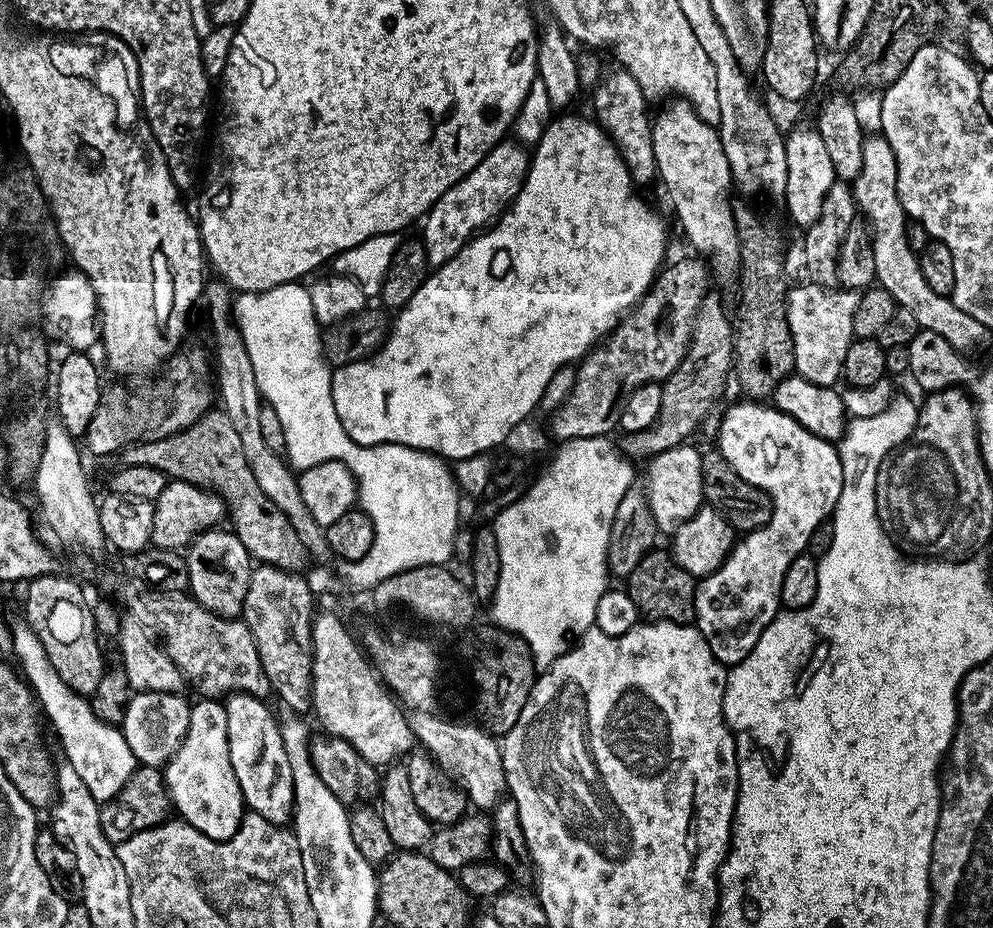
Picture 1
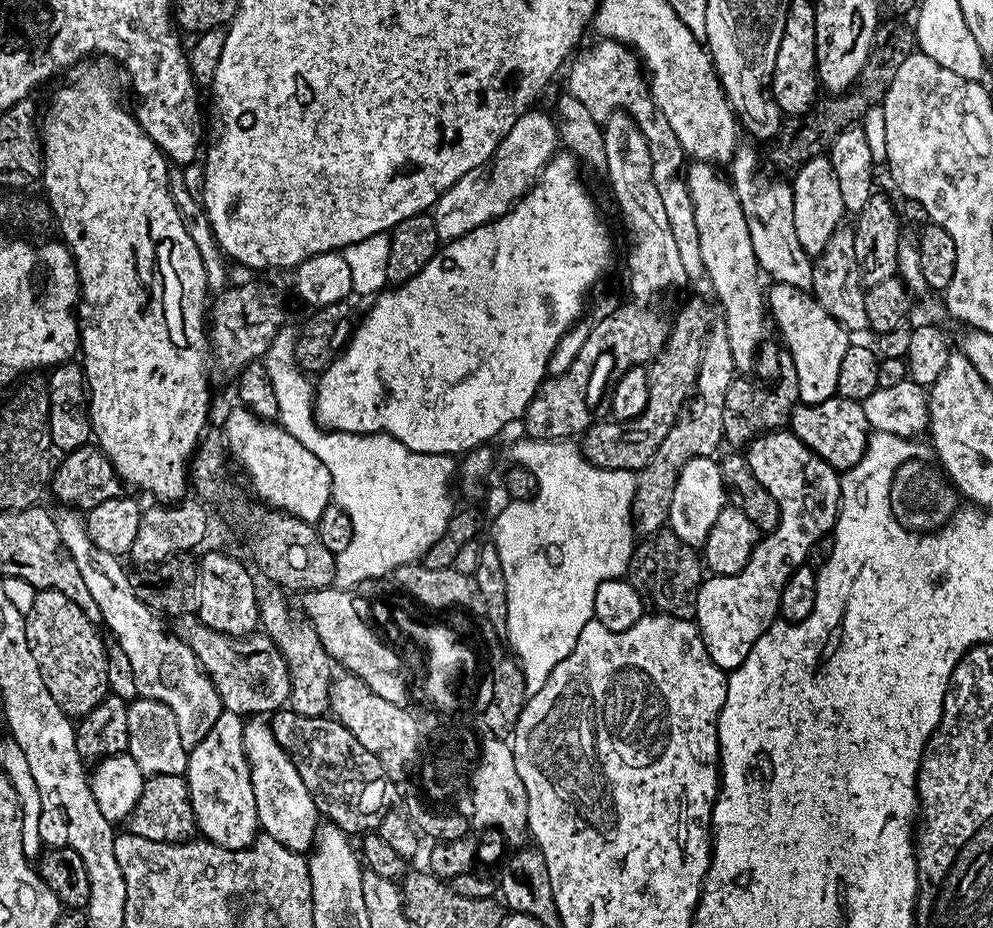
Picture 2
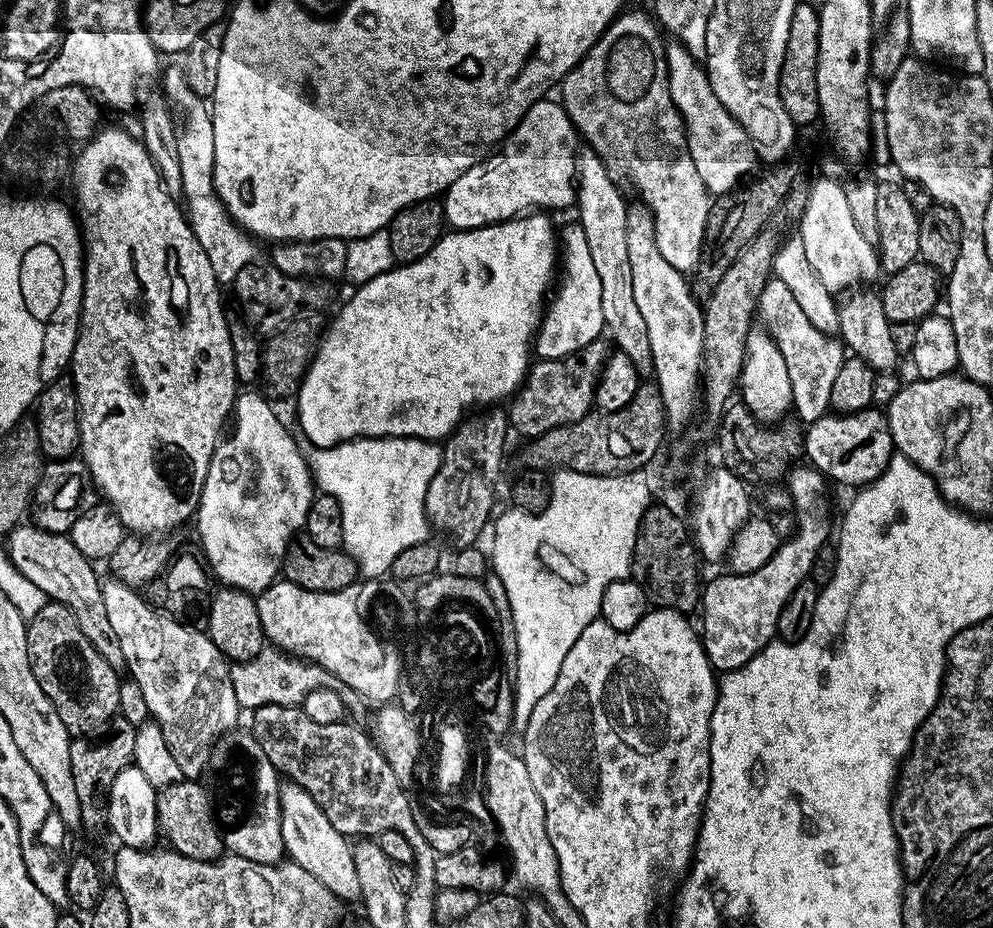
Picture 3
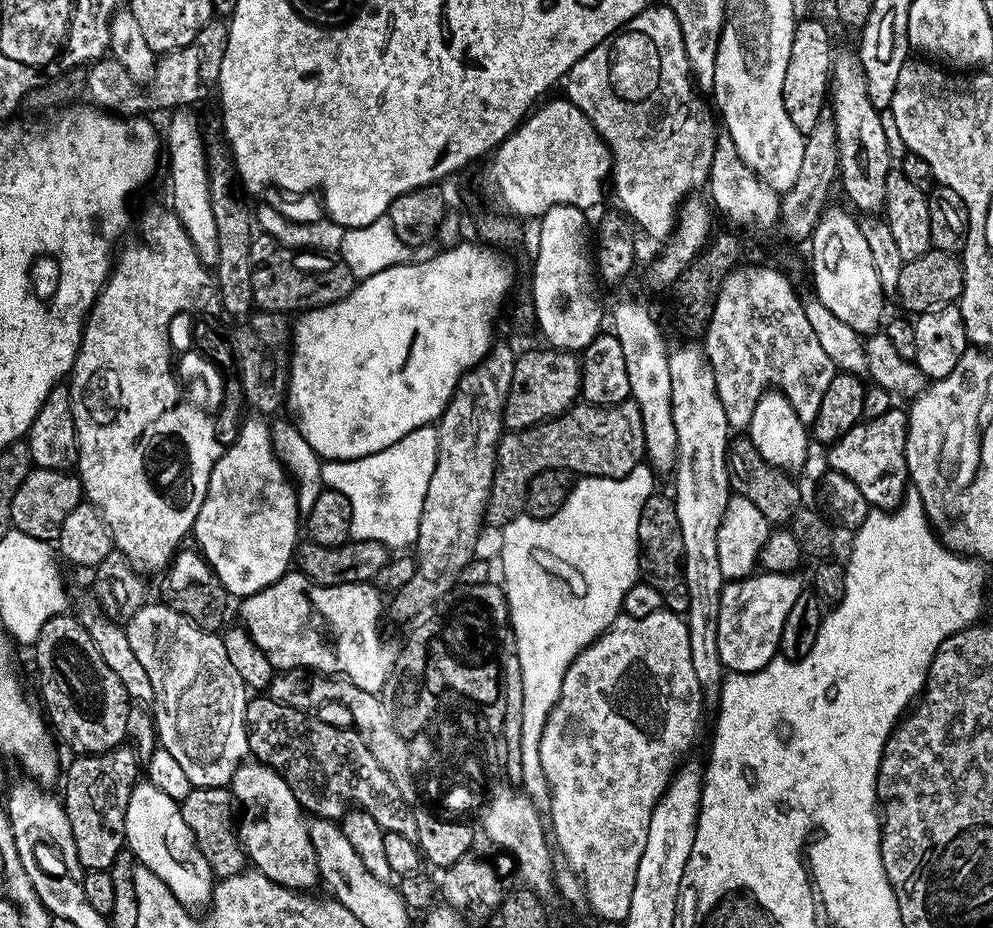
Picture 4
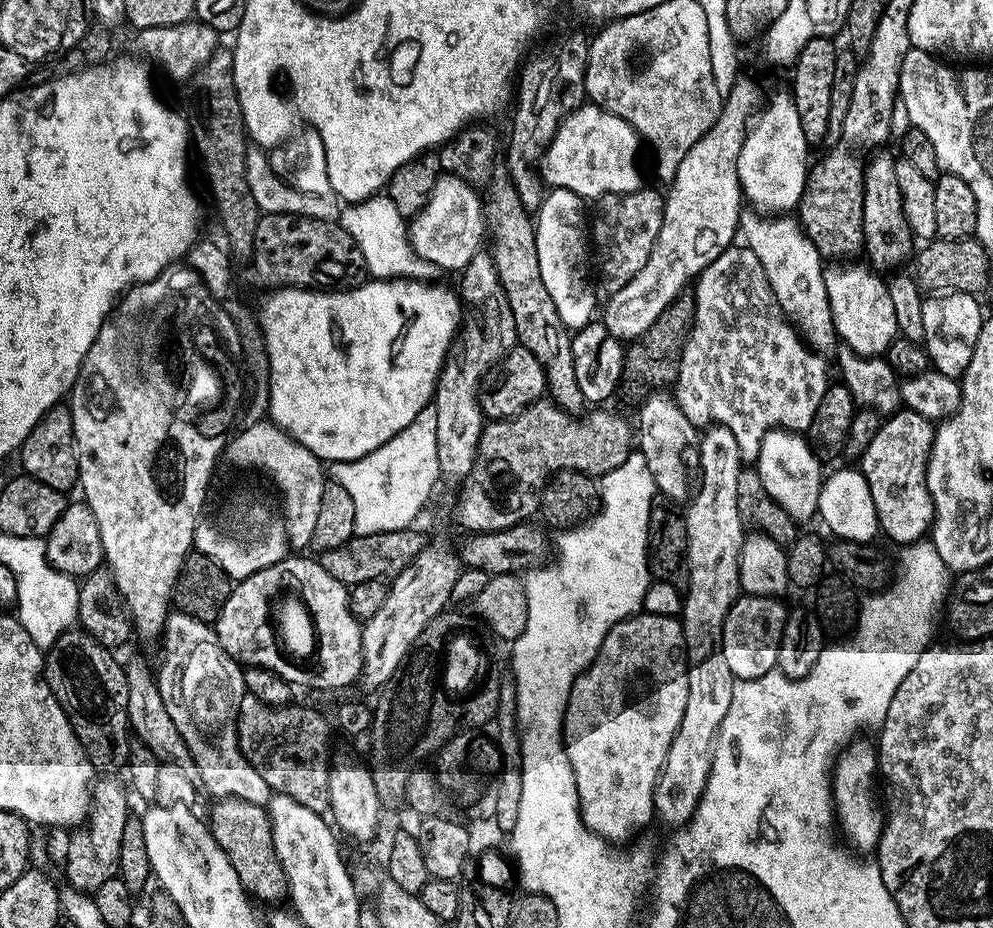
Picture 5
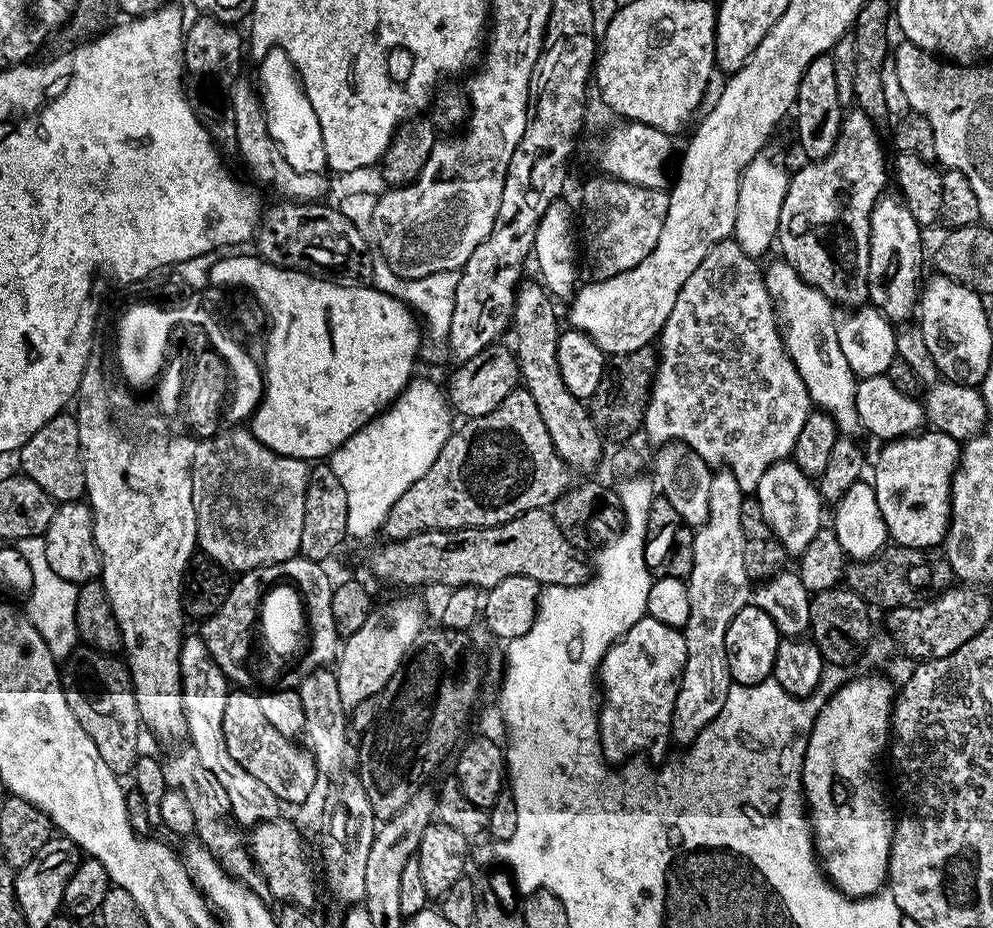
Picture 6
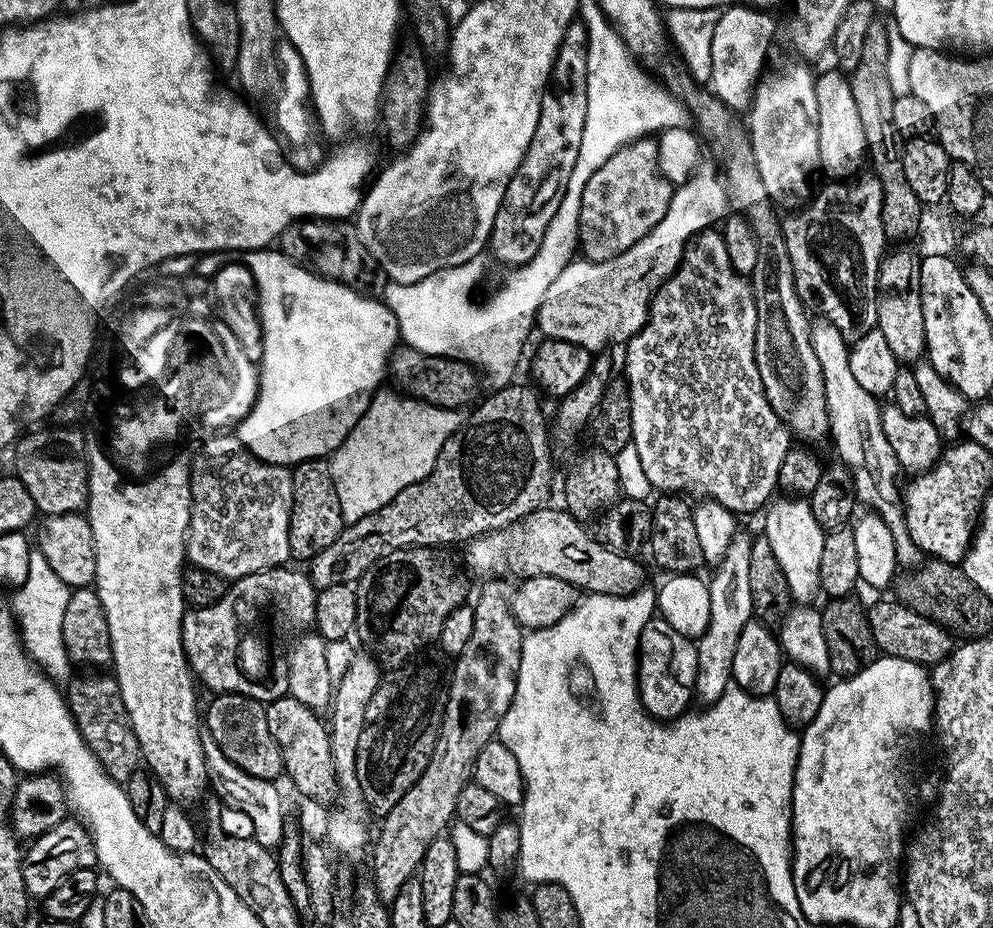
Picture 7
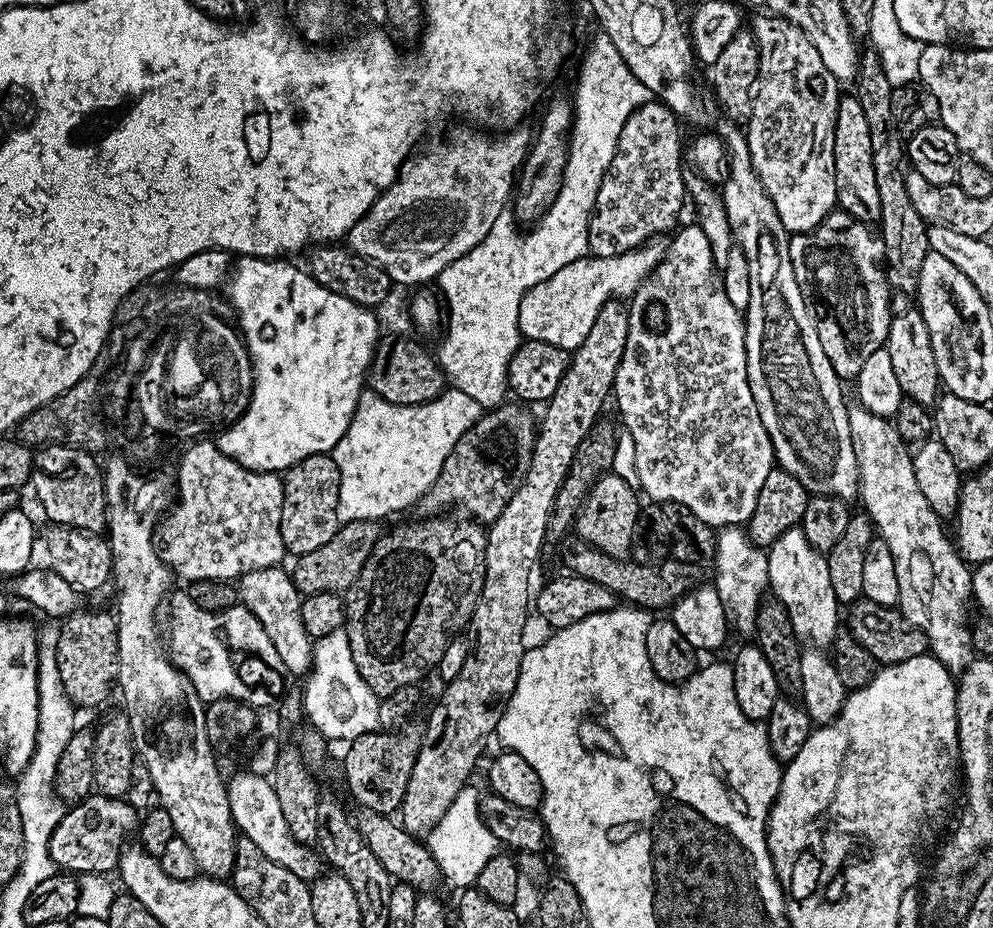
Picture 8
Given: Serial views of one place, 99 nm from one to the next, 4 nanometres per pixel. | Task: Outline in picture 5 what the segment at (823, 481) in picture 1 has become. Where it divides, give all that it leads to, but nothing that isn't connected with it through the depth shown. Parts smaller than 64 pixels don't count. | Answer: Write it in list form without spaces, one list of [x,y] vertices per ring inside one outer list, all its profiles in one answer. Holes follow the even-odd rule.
[[[741,594],[730,606],[722,626],[722,658],[730,666],[736,680],[757,680],[776,668],[780,639],[789,609],[775,596]]]

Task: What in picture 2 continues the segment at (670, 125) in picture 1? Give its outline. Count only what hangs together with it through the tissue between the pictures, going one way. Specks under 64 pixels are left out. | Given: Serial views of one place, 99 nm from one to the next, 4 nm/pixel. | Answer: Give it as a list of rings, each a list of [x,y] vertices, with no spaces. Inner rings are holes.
[[[699,162],[689,163],[686,168],[688,189],[694,204],[694,223],[698,226],[698,247],[702,250],[704,276],[712,283],[712,288],[720,299],[720,308],[724,311],[722,323],[726,326],[726,334],[730,338],[730,350],[734,350],[737,369],[741,373],[751,374],[757,381],[772,382],[780,374],[782,348],[775,339],[772,341],[768,337],[770,320],[766,315],[766,292],[763,287],[760,289],[760,280],[762,281],[760,264],[756,260],[754,246],[750,242],[750,230],[746,226],[738,194],[733,190],[731,183],[725,177],[723,180],[716,172],[719,171],[713,165]]]

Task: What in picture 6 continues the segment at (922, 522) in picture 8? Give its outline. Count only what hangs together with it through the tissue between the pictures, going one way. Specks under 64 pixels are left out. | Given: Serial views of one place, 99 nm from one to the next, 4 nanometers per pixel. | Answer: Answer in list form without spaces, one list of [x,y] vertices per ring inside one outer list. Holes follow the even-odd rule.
[[[776,258],[769,268],[763,269],[763,273],[768,293],[778,305],[788,357],[796,363],[802,382],[806,382],[813,405],[819,411],[830,413],[841,433],[859,433],[862,427],[856,409],[858,378],[850,370],[850,362],[846,362],[846,357],[842,355],[842,346],[838,346],[838,316],[832,313],[833,301],[806,283],[798,270],[794,270],[794,266],[783,258]]]

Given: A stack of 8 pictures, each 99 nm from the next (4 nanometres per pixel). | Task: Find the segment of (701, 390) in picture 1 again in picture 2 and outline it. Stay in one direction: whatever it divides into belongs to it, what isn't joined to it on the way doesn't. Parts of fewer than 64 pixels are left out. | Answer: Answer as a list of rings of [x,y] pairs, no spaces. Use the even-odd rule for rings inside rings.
[[[688,300],[684,309],[670,324],[668,343],[656,355],[656,359],[647,365],[650,398],[646,402],[646,410],[634,420],[621,422],[611,418],[606,422],[597,422],[583,433],[582,451],[584,459],[599,468],[610,470],[626,470],[636,472],[645,468],[654,458],[654,450],[662,446],[662,438],[670,434],[670,426],[684,411],[689,396],[692,395],[698,378],[698,362],[702,358],[702,346],[710,327],[708,308],[700,300]]]

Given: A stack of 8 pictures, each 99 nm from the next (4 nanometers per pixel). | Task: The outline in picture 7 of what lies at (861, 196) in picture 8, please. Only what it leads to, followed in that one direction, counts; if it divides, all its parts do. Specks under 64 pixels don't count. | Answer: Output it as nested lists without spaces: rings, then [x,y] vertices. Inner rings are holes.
[[[839,70],[831,71],[819,73],[814,86],[814,98],[818,100],[819,171],[833,181],[844,182],[855,177],[863,169],[860,167],[865,167],[868,147],[866,130],[862,130],[858,105],[854,102],[854,90],[850,90],[850,79]]]

